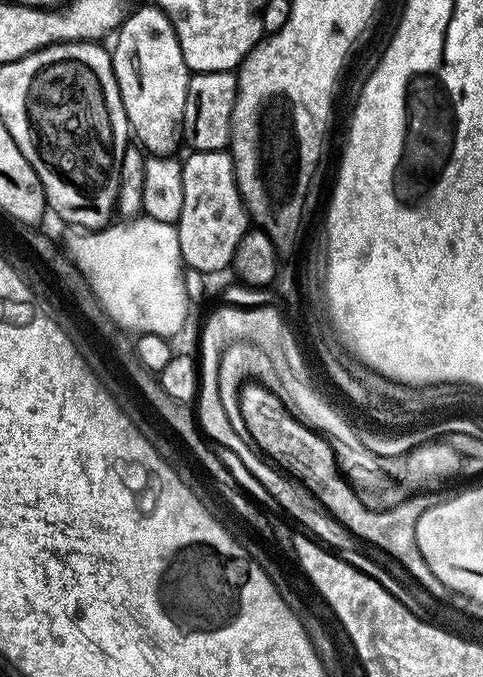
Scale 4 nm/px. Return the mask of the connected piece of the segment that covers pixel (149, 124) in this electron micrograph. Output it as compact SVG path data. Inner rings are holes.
M152 2L142 5L141 8L133 7L115 33L115 40L116 45L111 45L110 48L112 69L135 143L154 156L170 156L179 153L179 148L184 144L186 90L190 86L193 73L188 71L186 58L182 58L182 46L178 46L178 34L174 34L174 26L170 18L166 18L164 11Z

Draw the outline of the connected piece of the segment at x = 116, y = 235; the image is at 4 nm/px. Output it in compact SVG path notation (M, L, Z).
M147 218L125 219L124 224L109 223L99 230L83 228L79 232L71 232L67 229L69 248L79 267L84 268L87 277L84 281L96 284L96 297L107 304L112 316L121 324L132 325L141 332L149 332L169 338L181 329L183 322L190 315L190 299L184 281L186 265L180 257L178 246L178 230L175 224L158 222Z

